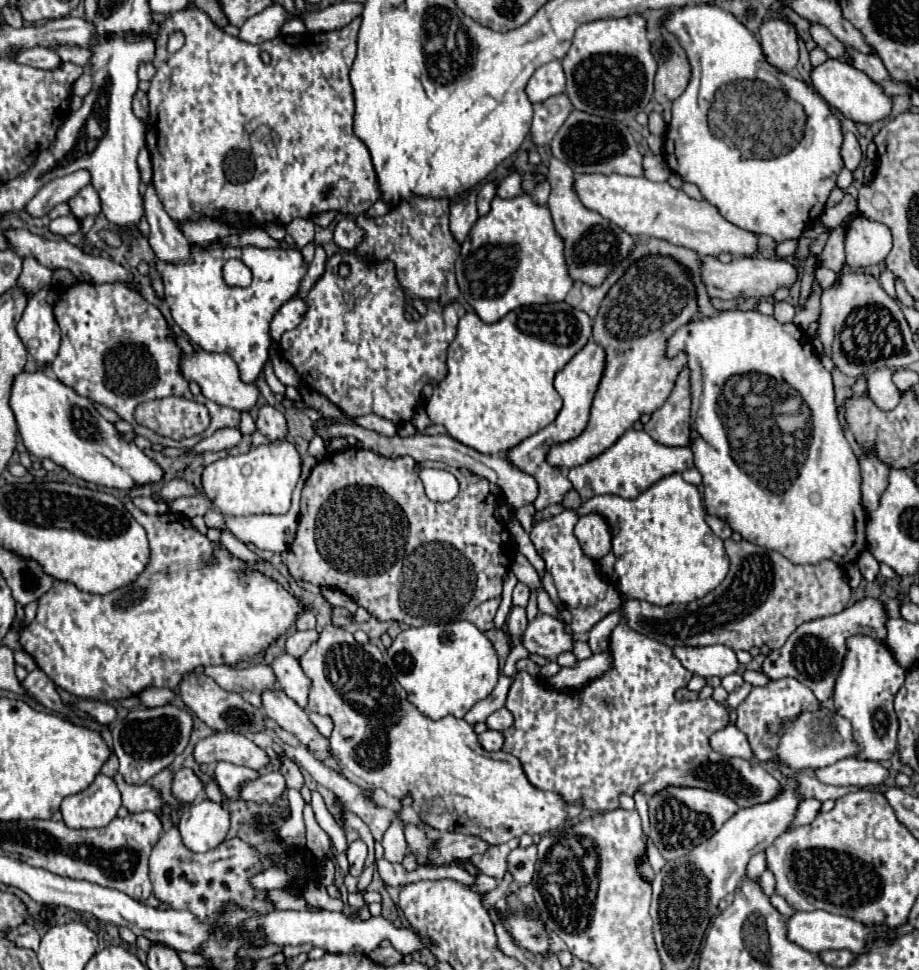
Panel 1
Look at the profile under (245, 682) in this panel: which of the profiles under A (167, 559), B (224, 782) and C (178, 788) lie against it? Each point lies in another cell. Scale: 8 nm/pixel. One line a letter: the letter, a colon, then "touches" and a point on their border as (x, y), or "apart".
A: touches (220, 664)
B: apart
C: apart

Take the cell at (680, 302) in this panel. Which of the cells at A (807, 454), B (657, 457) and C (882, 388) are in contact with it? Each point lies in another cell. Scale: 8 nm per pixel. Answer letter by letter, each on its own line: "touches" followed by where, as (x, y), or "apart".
A: touches (672, 335)
B: touches (601, 452)
C: apart

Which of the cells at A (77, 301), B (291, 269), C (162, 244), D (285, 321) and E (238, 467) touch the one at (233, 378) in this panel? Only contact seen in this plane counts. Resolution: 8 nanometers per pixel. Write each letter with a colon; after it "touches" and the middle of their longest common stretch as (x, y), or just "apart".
A: touches (220, 403)
B: touches (233, 361)
C: apart
D: apart
E: apart

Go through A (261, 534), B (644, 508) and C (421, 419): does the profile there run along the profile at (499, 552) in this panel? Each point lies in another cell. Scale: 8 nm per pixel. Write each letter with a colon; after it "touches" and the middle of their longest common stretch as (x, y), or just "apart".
A: touches (300, 505)
B: apart
C: apart

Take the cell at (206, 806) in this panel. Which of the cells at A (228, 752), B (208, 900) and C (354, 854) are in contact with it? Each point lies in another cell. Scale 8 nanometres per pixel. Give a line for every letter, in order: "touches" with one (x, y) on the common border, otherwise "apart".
A: apart
B: touches (191, 849)
C: apart

